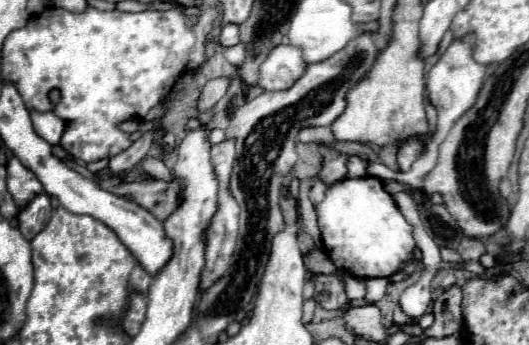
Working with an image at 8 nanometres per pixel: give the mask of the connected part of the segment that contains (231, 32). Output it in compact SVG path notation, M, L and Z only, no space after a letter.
M227 23L219 35L219 41L223 47L231 47L231 45L237 45L239 43L239 29L237 25L233 23Z

